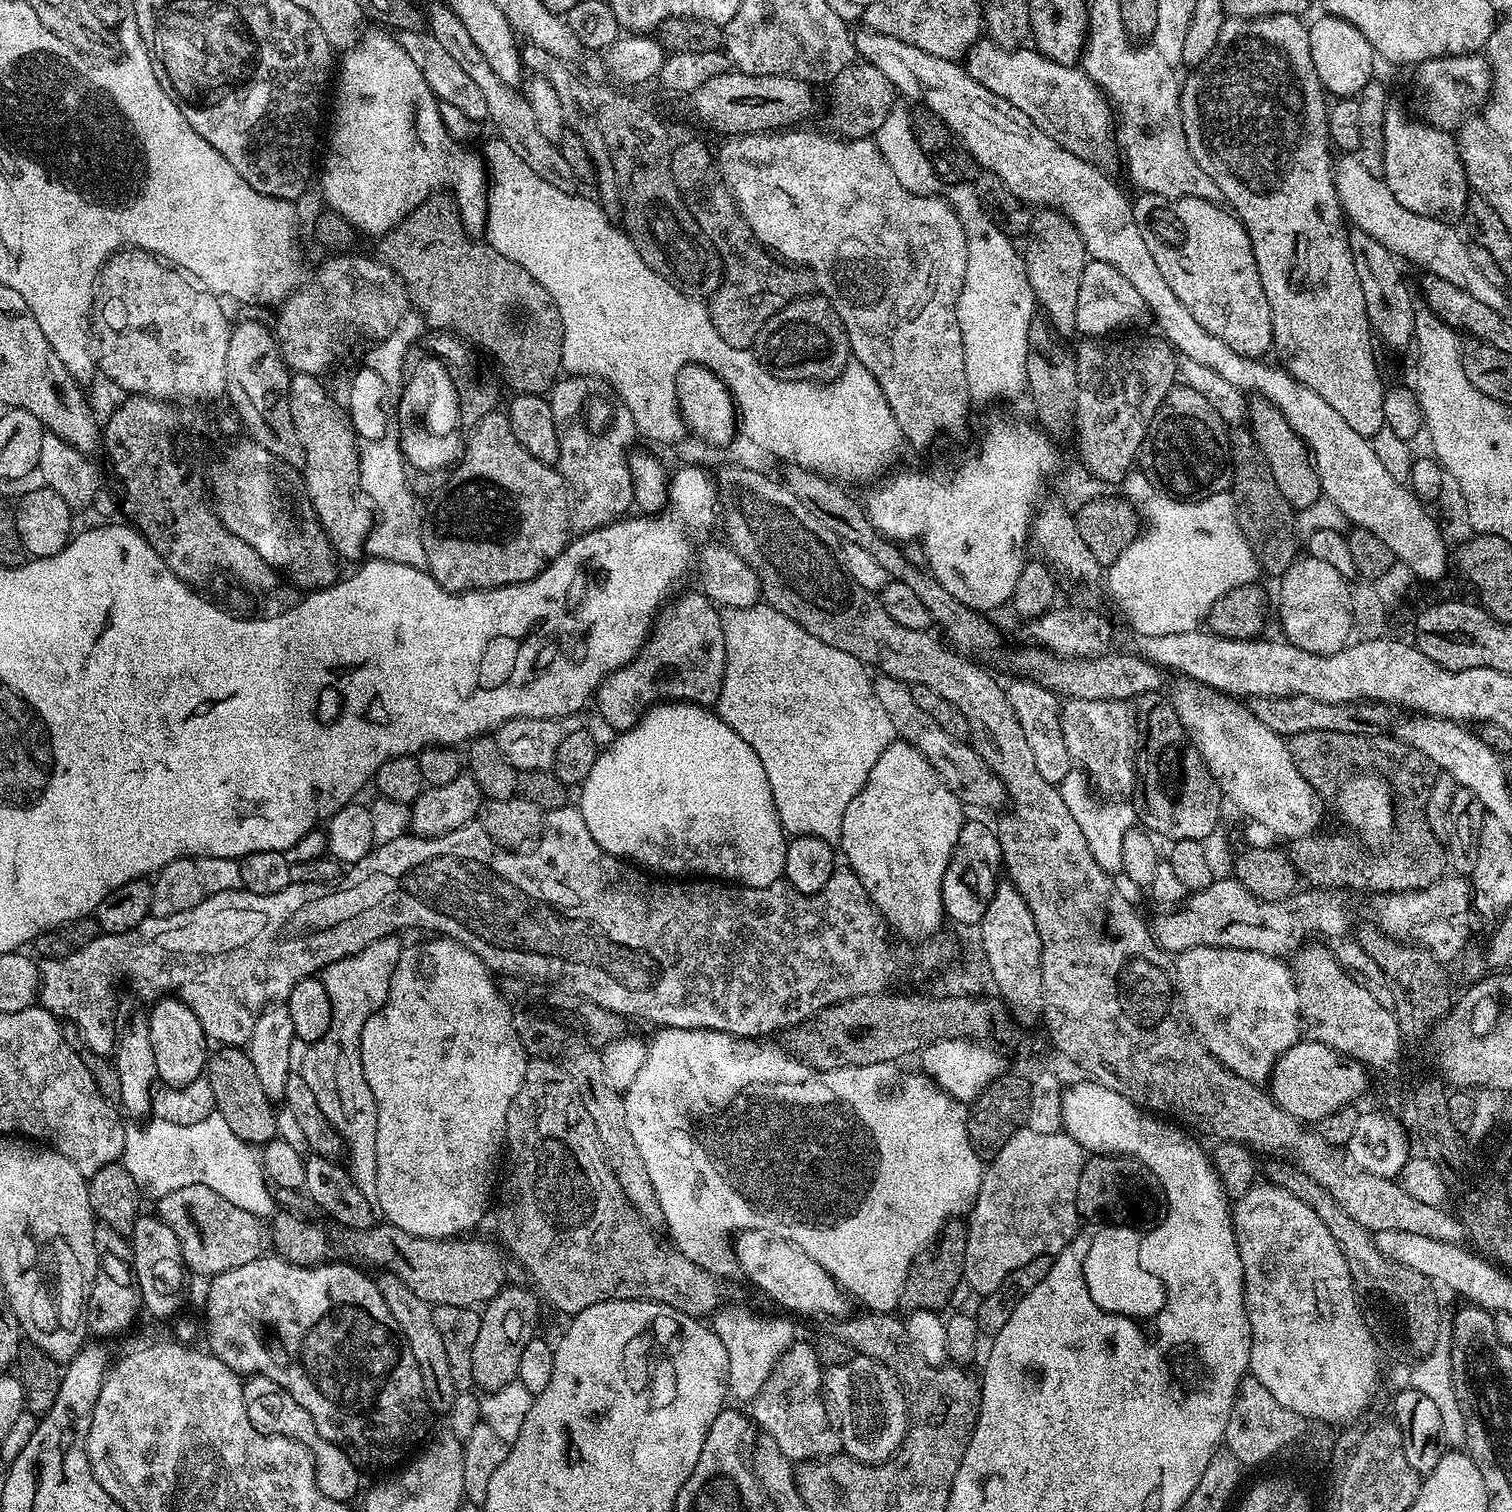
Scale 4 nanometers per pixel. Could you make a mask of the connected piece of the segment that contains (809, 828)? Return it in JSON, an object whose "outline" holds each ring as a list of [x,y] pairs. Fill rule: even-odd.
{"outline":[[[756,603],[748,608],[727,608],[722,612],[724,621],[724,645],[726,646],[726,666],[724,667],[724,681],[718,701],[718,715],[734,729],[742,739],[750,742],[754,754],[762,762],[762,770],[766,770],[766,778],[770,782],[770,790],[774,794],[774,806],[778,810],[780,825],[789,837],[793,836],[817,836],[829,842],[839,841],[842,830],[842,814],[846,814],[846,806],[862,786],[866,786],[866,778],[870,778],[870,770],[874,770],[874,762],[897,739],[894,726],[890,722],[890,714],[882,710],[882,702],[878,702],[873,677],[868,677],[869,669],[858,658],[846,654],[846,650],[838,650],[834,646],[826,646],[814,634],[802,630],[798,622],[786,618],[778,610],[774,610],[769,604]]]}

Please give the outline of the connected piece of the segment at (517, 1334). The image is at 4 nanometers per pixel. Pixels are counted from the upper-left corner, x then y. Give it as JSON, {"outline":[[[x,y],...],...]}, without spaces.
{"outline":[[[507,1285],[481,1311],[478,1337],[473,1349],[474,1386],[481,1387],[481,1391],[494,1392],[517,1379],[522,1350],[526,1350],[526,1342],[534,1338],[535,1332],[532,1331],[536,1328],[542,1305],[541,1297],[531,1287],[528,1288]]]}

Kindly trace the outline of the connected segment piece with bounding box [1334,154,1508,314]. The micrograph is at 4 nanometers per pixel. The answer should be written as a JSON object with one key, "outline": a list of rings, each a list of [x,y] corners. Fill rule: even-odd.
{"outline":[[[1341,155],[1334,171],[1340,209],[1344,211],[1352,228],[1370,234],[1374,242],[1382,242],[1382,246],[1386,246],[1394,256],[1401,259],[1404,257],[1410,262],[1426,267],[1424,269],[1427,273],[1450,282],[1477,301],[1490,306],[1491,310],[1503,314],[1508,312],[1506,292],[1489,283],[1478,271],[1471,261],[1469,243],[1455,225],[1416,214],[1402,206],[1398,198],[1390,192],[1390,186],[1386,186],[1381,177],[1370,174],[1370,170],[1366,170],[1366,166],[1362,166],[1362,162],[1355,155]]]}

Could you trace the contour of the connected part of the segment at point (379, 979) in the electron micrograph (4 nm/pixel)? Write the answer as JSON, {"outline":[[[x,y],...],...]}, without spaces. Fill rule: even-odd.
{"outline":[[[395,935],[384,936],[378,942],[366,946],[358,954],[342,958],[324,969],[322,979],[326,986],[326,994],[332,1003],[332,1017],[328,1033],[321,1040],[307,1045],[308,1053],[304,1056],[302,1075],[304,1081],[314,1090],[314,1098],[318,1098],[318,1106],[322,1106],[322,1114],[332,1121],[332,1128],[344,1140],[346,1149],[346,1167],[353,1182],[362,1190],[366,1202],[378,1205],[378,1110],[374,1094],[370,1094],[370,1086],[364,1077],[360,1061],[360,1035],[362,1026],[366,1026],[368,1018],[379,1010],[386,1002],[390,990],[390,978],[394,974],[394,966],[398,966],[398,958],[402,944],[396,941]]]}

